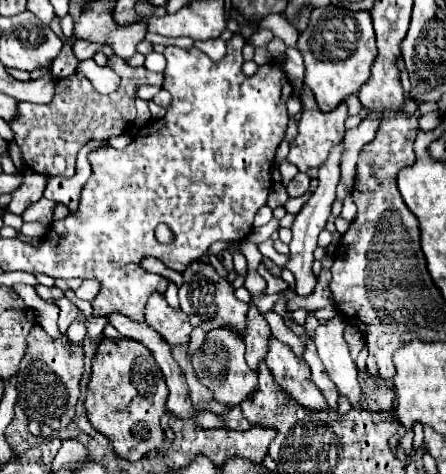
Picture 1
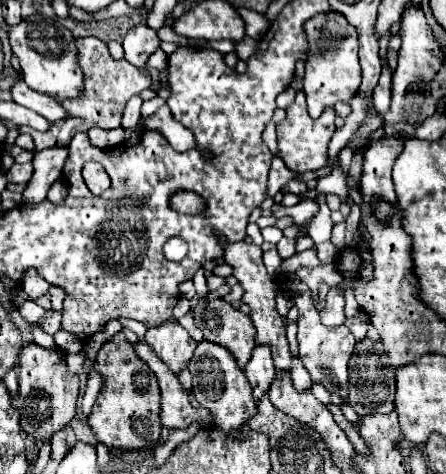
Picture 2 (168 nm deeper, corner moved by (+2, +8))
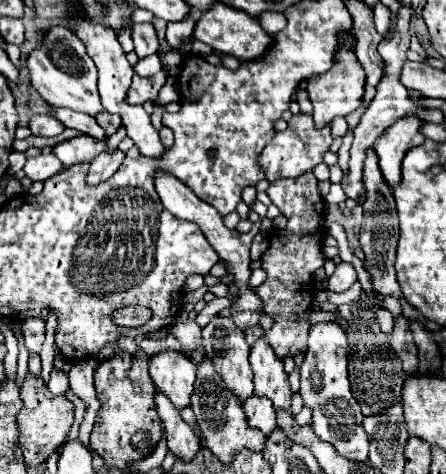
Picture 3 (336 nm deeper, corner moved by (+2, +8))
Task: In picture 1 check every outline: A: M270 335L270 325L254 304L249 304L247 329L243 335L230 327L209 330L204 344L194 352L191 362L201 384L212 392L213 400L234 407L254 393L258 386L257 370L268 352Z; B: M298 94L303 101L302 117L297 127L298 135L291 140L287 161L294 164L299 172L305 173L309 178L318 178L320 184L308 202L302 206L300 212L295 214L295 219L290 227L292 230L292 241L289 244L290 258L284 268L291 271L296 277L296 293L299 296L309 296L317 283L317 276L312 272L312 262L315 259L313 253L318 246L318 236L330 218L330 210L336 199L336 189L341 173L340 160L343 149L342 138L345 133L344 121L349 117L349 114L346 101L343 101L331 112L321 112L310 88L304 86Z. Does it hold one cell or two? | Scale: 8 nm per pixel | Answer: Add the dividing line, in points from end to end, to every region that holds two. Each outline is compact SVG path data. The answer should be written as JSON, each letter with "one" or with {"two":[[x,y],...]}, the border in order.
{"A":{"two":[[243,335],[244,359],[247,365],[256,371]]},"B":{"two":[[341,142],[328,153],[327,158],[319,166],[317,177]]}}

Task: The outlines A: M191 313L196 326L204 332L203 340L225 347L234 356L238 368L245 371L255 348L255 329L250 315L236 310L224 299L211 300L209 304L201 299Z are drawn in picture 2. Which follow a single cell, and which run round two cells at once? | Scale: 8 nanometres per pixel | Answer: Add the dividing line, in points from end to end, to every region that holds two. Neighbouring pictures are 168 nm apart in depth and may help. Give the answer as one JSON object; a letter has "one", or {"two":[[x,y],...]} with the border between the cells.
{"A":"one"}

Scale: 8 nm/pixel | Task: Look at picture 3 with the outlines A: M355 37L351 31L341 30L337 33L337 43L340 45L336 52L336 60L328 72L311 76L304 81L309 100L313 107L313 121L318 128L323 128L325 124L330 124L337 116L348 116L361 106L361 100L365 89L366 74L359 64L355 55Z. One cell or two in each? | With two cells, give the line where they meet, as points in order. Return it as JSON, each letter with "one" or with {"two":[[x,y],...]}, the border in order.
{"A":"one"}

